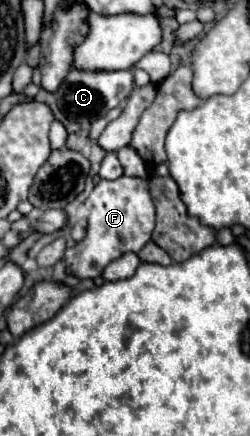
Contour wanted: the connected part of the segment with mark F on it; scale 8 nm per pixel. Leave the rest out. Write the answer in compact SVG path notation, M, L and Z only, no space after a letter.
M121 176L117 180L101 180L85 200L85 208L89 210L87 236L75 246L67 248L63 254L65 266L73 276L81 280L101 276L107 264L125 252L139 252L151 240L151 232L155 228L155 206L149 196L147 180L129 176Z

